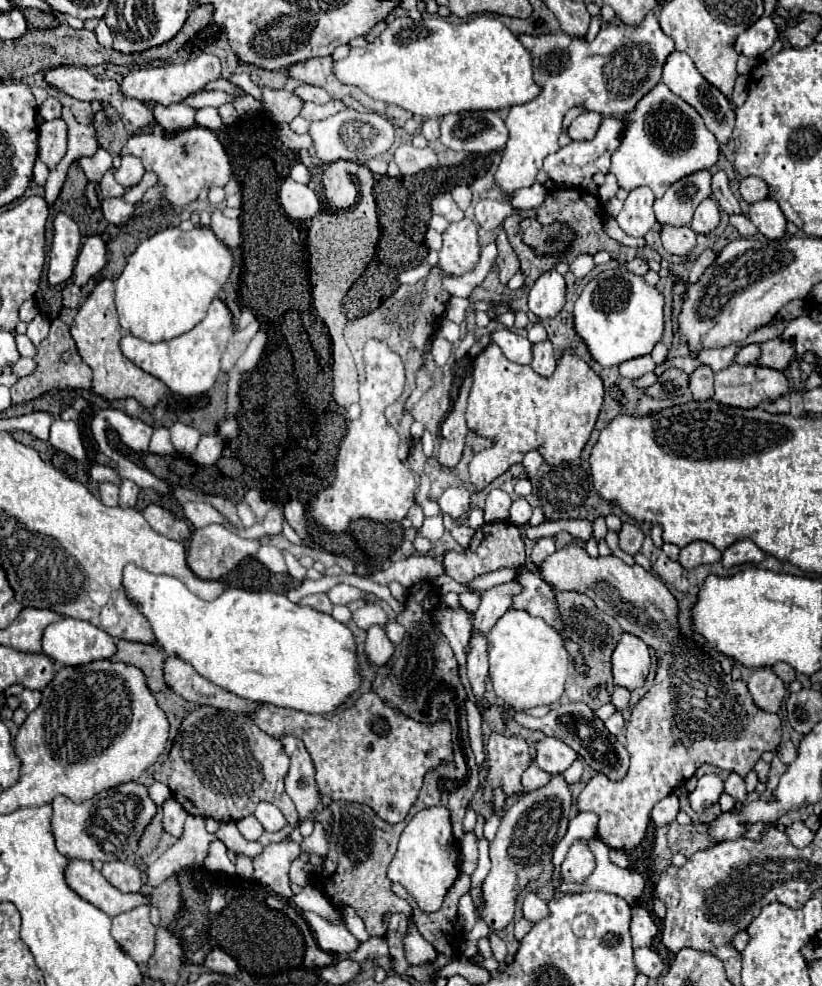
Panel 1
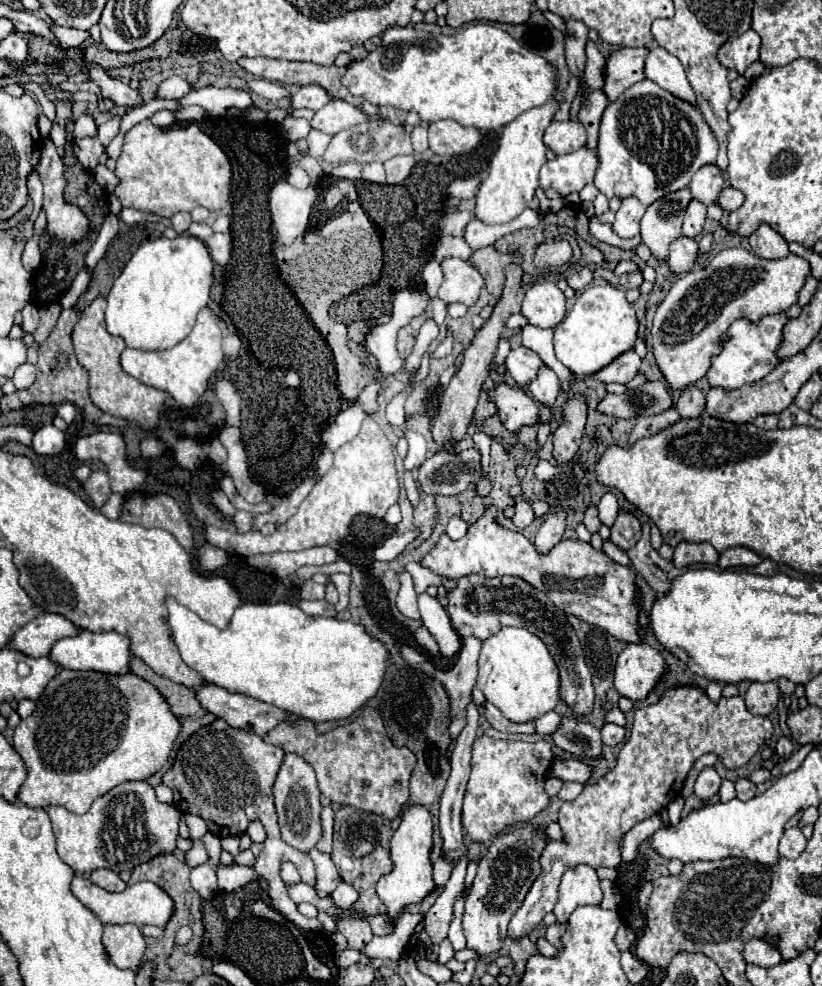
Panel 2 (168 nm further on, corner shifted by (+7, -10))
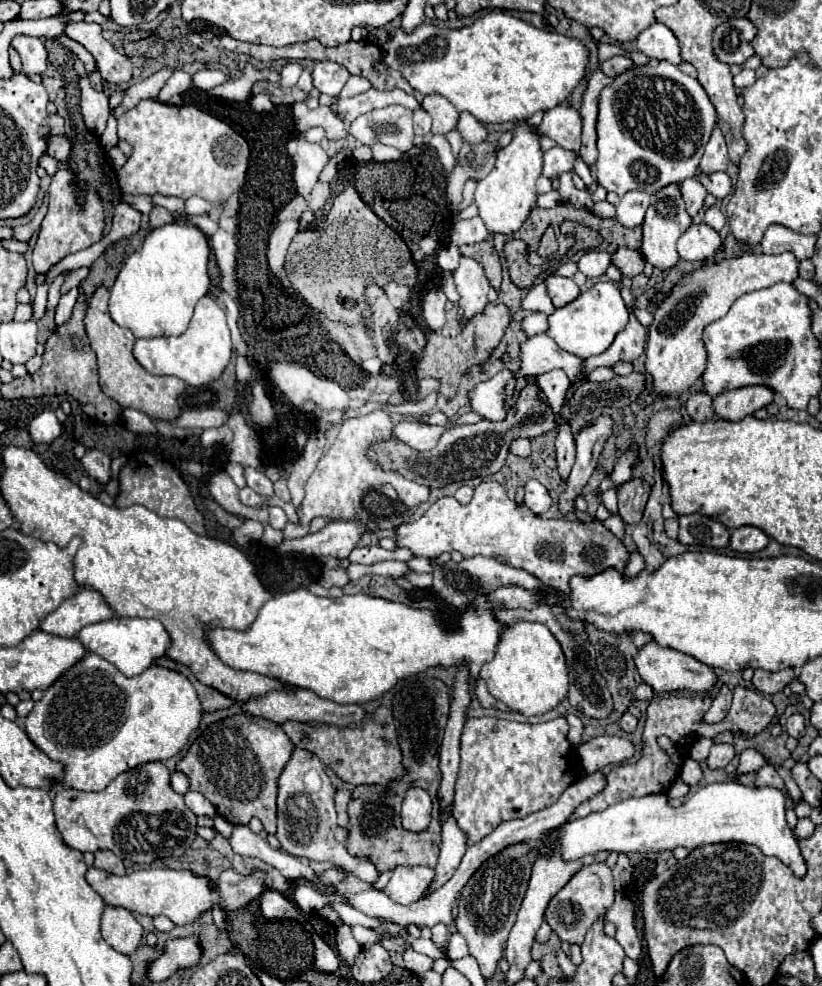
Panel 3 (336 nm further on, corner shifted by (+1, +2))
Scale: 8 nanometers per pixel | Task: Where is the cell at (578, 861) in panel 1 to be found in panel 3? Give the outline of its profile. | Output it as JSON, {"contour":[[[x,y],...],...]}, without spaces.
{"contour":[[[590,864],[576,872],[576,876],[572,876],[572,880],[548,902],[544,920],[550,924],[552,932],[556,932],[562,942],[580,946],[586,936],[586,930],[608,912],[612,902],[614,902],[612,870],[606,864]]]}

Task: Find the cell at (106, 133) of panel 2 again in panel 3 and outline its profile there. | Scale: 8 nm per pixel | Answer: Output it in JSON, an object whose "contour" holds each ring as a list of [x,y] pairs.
{"contour":[[[162,68],[162,70],[156,72],[154,76],[142,80],[142,82],[136,82],[134,86],[130,86],[128,92],[126,92],[126,96],[124,96],[124,100],[122,100],[122,104],[120,104],[112,114],[118,118],[118,116],[124,114],[128,108],[132,108],[132,104],[138,104],[138,102],[144,100],[144,98],[156,98],[158,92],[160,92],[160,88],[162,88],[162,86],[166,84],[166,80],[170,78],[170,74],[172,74],[172,70]]]}

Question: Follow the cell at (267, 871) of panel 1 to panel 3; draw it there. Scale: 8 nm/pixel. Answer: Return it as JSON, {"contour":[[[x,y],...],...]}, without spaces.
{"contour":[[[230,716],[226,720],[214,722],[208,726],[200,738],[196,738],[188,750],[188,754],[178,762],[176,770],[184,772],[190,780],[190,790],[204,794],[218,814],[222,814],[230,824],[248,824],[250,818],[258,818],[264,824],[268,834],[276,834],[276,788],[278,776],[290,760],[294,744],[286,736],[280,724],[270,722],[266,718],[246,718],[246,716]]]}

